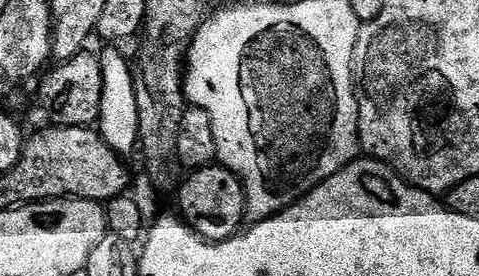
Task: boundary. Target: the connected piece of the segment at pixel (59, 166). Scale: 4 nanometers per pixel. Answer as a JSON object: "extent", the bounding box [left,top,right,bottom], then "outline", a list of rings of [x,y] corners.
{"extent":[21,125,131,203],"outline":[[[51,125],[40,133],[35,133],[26,138],[21,162],[22,172],[27,172],[27,189],[35,193],[42,183],[43,177],[47,181],[55,181],[52,185],[47,185],[43,189],[42,196],[47,199],[58,199],[61,197],[80,197],[83,201],[97,201],[106,203],[115,197],[124,196],[128,192],[127,184],[131,177],[127,174],[127,165],[124,158],[94,128],[88,127],[65,127],[64,125]]]}

